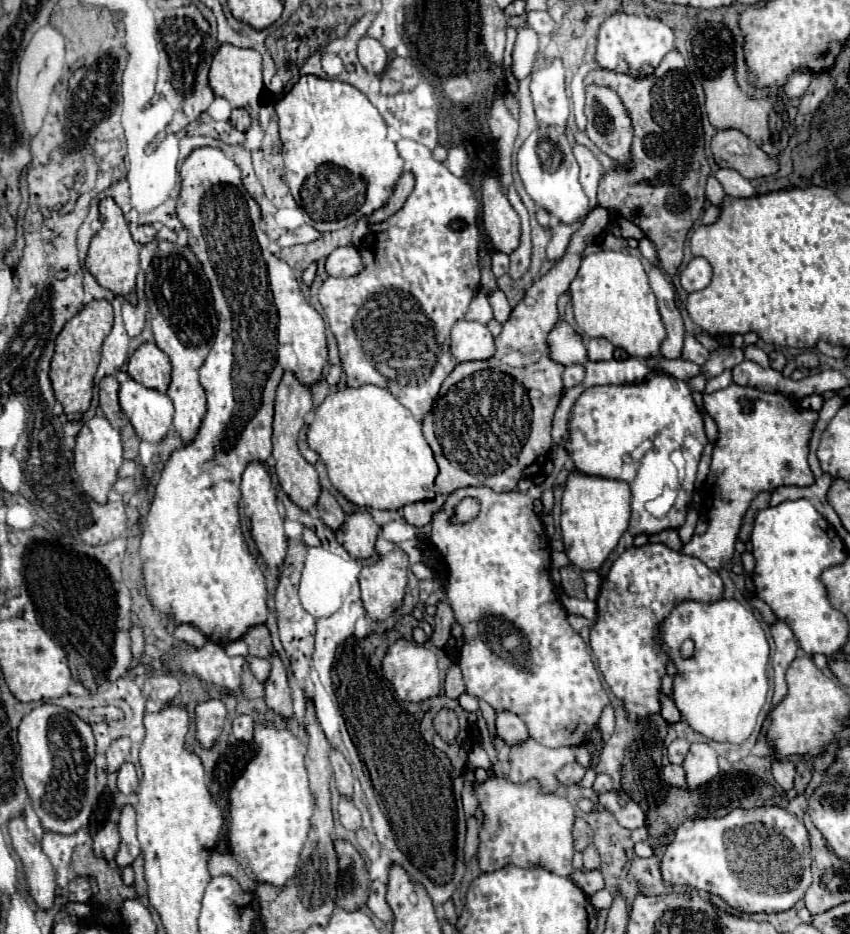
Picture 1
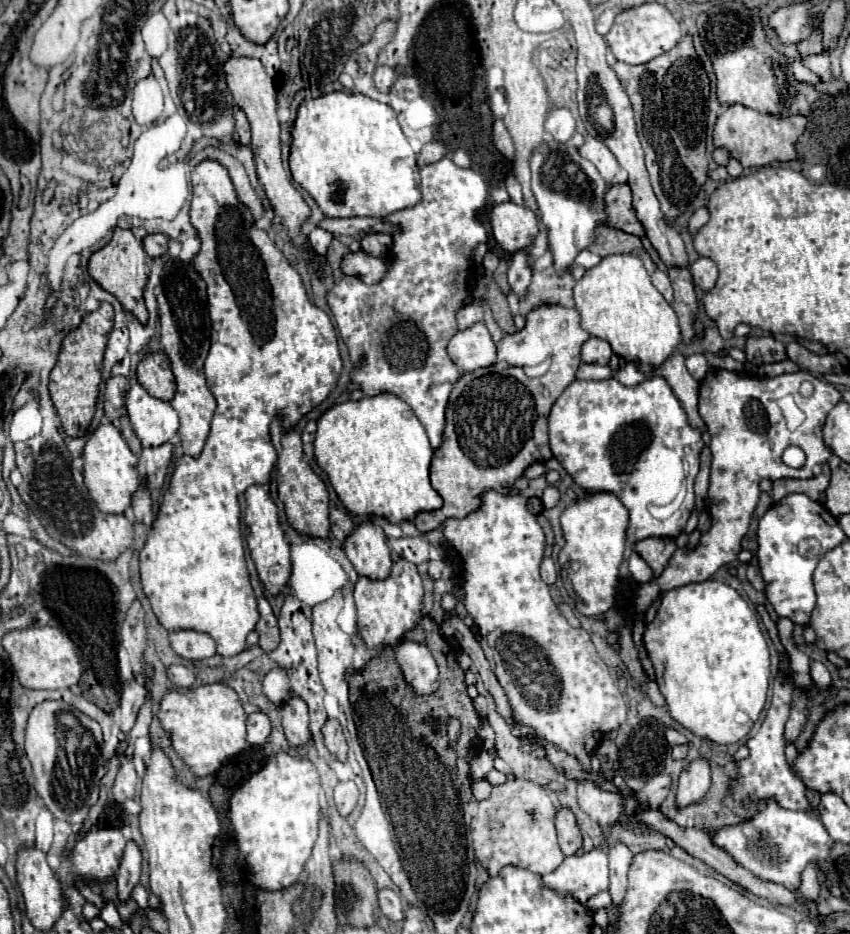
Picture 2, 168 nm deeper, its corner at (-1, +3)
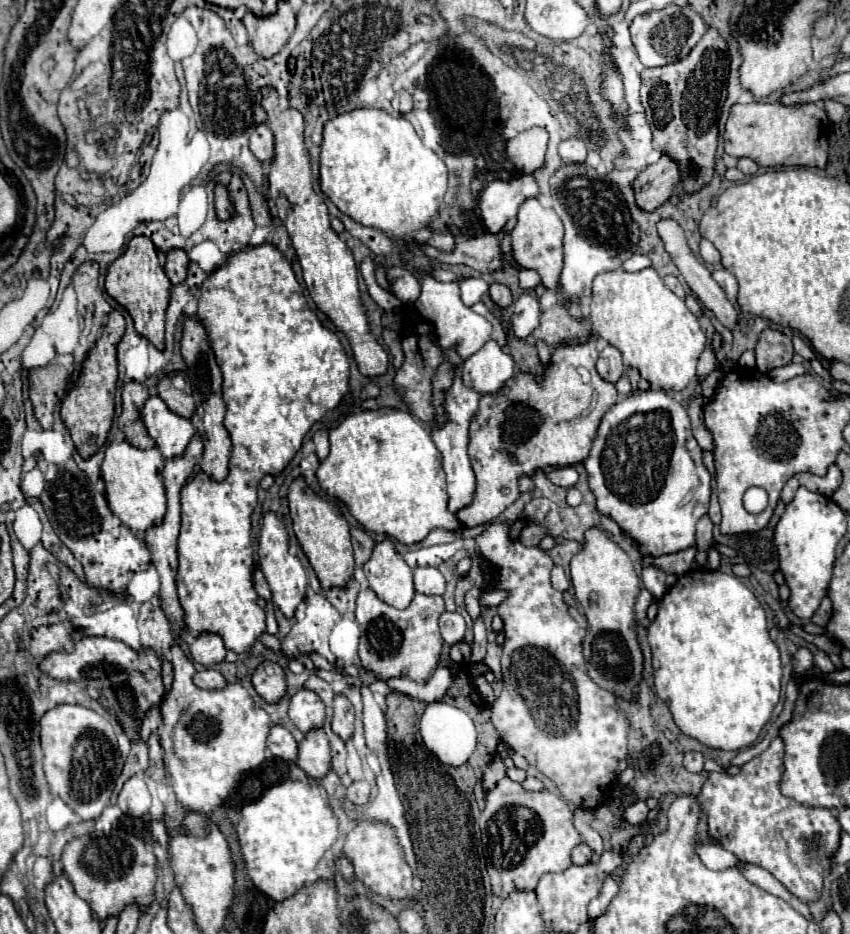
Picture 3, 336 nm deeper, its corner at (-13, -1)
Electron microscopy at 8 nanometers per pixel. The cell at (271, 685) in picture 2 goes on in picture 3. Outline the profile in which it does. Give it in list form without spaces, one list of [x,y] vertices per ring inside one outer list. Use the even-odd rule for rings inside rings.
[[[302,688],[298,690],[292,698],[290,698],[290,720],[296,724],[296,728],[306,734],[312,732],[316,728],[324,726],[324,702],[310,690]]]

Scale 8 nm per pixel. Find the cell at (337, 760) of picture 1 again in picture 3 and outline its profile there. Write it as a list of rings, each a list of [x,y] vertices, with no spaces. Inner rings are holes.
[[[344,694],[334,696],[334,718],[332,718],[332,730],[342,738],[348,740],[354,732],[354,708],[350,700]]]

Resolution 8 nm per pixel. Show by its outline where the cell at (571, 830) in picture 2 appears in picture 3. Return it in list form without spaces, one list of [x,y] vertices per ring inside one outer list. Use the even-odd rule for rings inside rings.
[[[580,844],[578,848],[574,848],[574,852],[572,852],[572,862],[574,864],[588,864],[590,862],[590,858],[592,858],[592,850],[590,850],[590,846],[588,844]]]

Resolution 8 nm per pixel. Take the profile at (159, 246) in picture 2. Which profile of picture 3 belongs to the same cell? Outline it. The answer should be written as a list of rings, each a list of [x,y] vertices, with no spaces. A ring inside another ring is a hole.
[[[172,250],[166,254],[166,266],[164,266],[164,272],[166,276],[170,278],[170,282],[176,286],[176,284],[182,284],[186,280],[186,274],[188,274],[188,256],[184,250]]]

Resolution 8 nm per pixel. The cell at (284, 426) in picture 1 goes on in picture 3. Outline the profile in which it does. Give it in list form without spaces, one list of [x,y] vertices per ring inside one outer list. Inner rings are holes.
[[[302,478],[292,482],[288,492],[288,502],[290,502],[294,534],[304,554],[308,556],[310,566],[314,568],[322,588],[324,590],[344,588],[354,578],[356,562],[354,562],[354,550],[350,542],[350,526],[342,516],[340,508],[332,500],[322,500],[318,494],[314,494]]]

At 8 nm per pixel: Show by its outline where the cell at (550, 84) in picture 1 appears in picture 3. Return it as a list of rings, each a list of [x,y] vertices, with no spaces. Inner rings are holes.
[[[566,140],[560,144],[560,158],[564,164],[584,164],[586,160],[586,144],[582,140]]]

